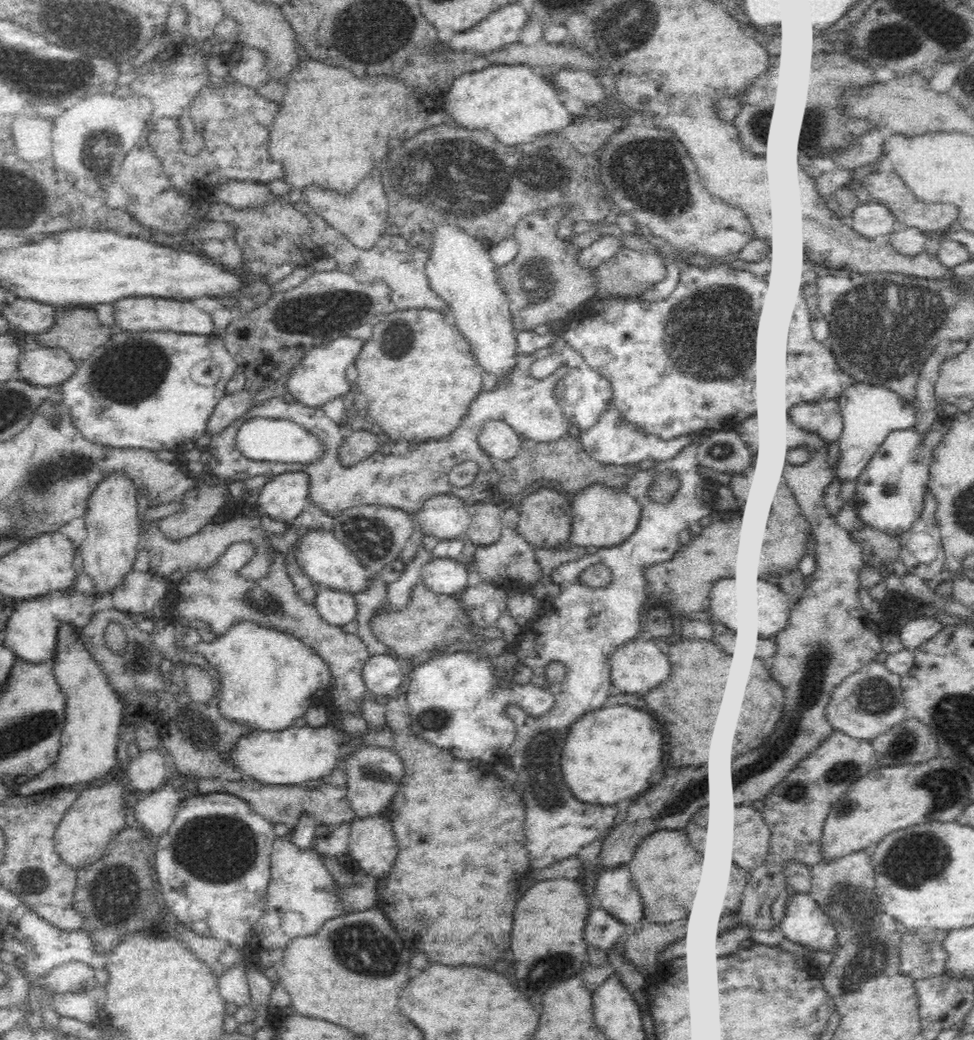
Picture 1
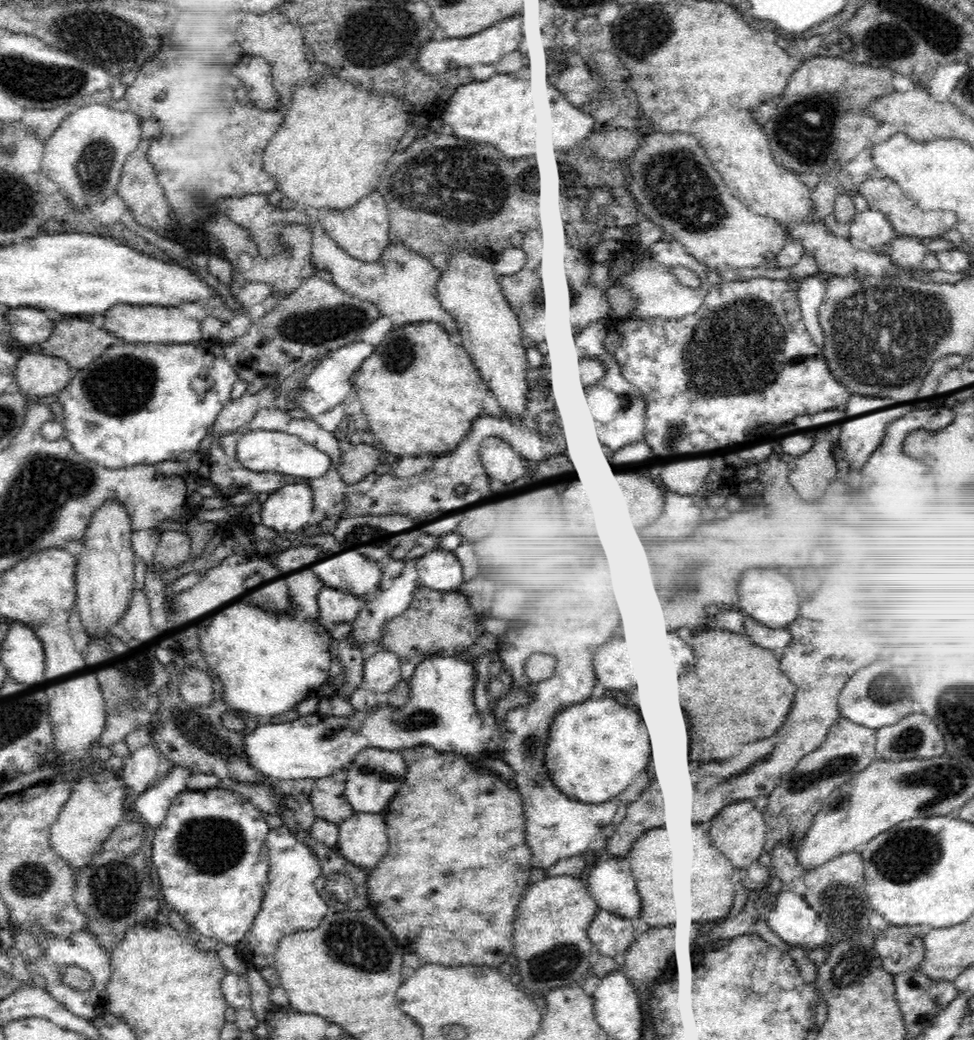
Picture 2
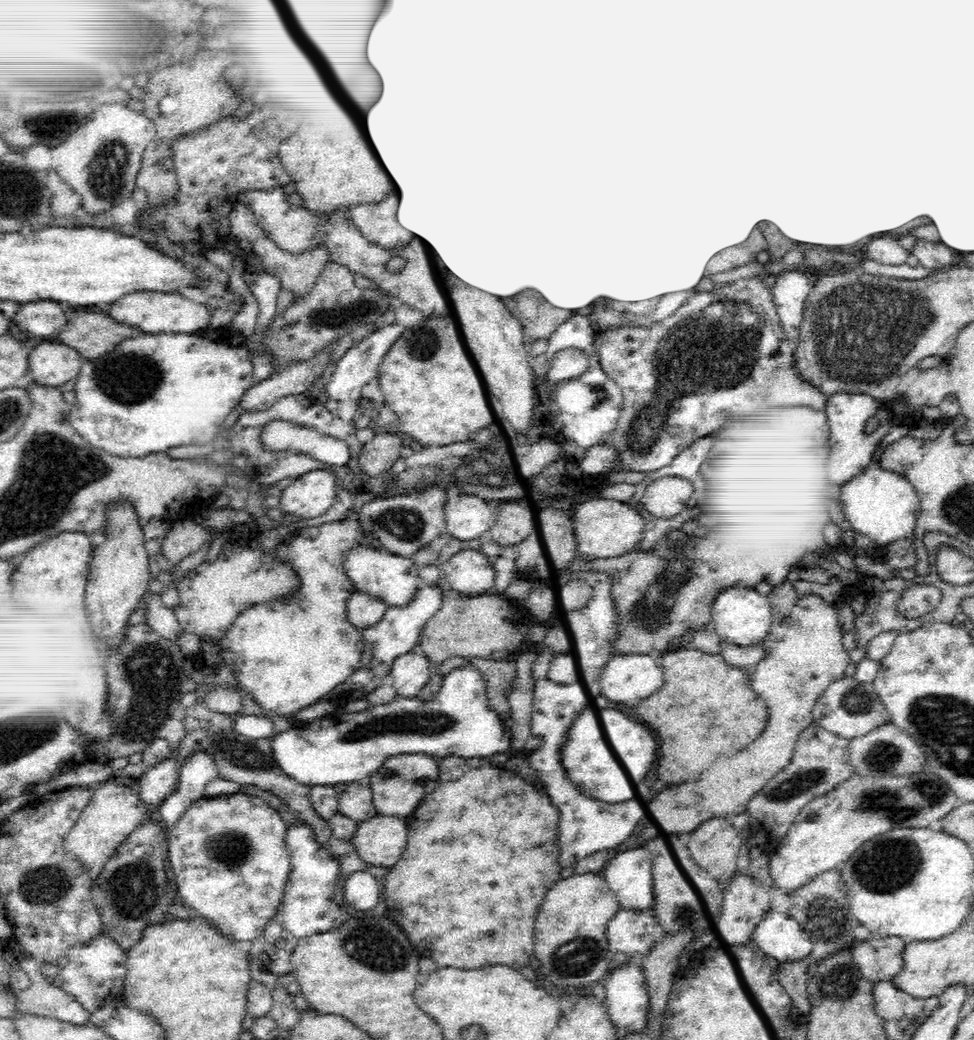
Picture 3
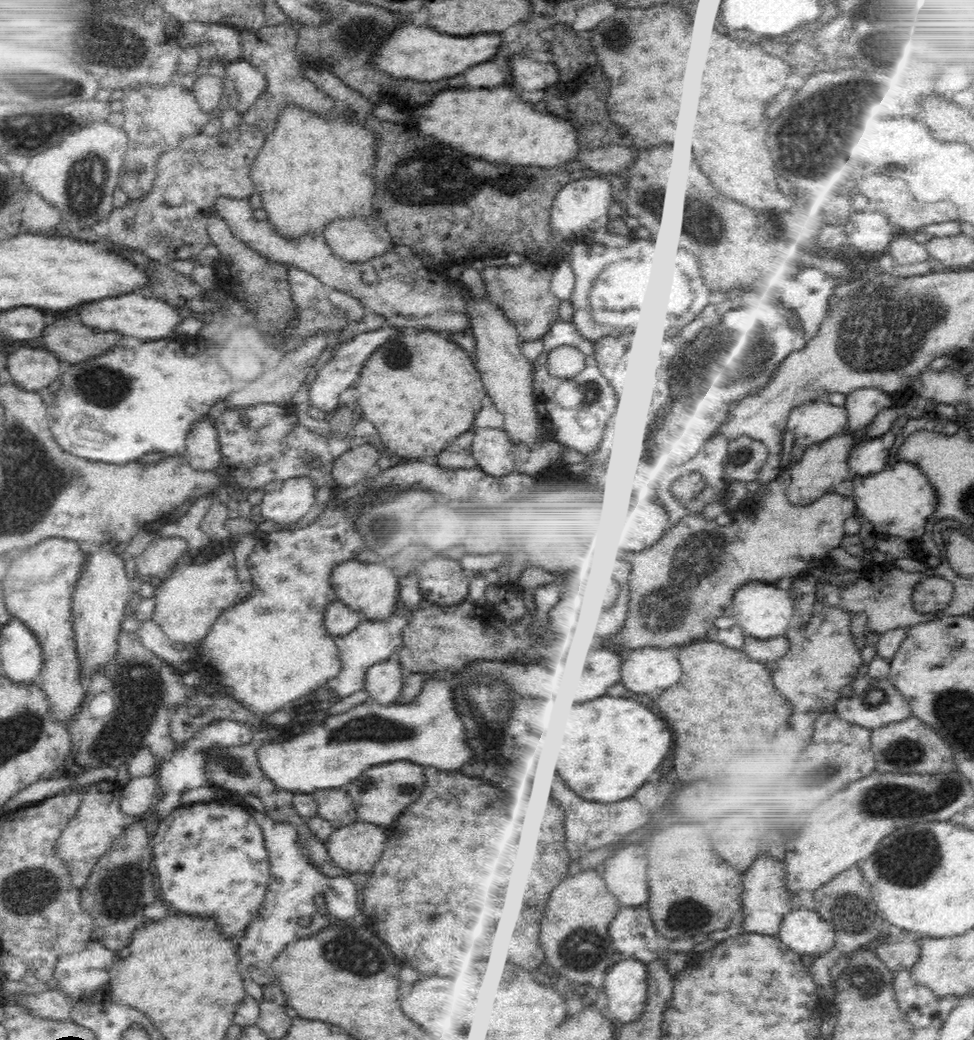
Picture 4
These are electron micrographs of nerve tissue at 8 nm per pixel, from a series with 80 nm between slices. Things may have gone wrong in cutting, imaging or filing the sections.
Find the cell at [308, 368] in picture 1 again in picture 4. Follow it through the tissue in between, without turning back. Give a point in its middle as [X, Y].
[342, 371]

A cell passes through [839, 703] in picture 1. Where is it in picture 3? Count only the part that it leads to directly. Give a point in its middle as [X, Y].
[848, 708]

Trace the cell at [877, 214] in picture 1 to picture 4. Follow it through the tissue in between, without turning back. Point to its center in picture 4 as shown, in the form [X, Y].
[871, 232]

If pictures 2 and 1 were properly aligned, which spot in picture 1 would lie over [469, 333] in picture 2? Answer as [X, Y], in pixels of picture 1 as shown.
[465, 322]

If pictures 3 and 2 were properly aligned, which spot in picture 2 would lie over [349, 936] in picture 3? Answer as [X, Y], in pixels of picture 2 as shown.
[329, 933]

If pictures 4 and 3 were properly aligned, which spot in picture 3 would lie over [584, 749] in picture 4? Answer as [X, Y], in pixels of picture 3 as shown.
[587, 747]

